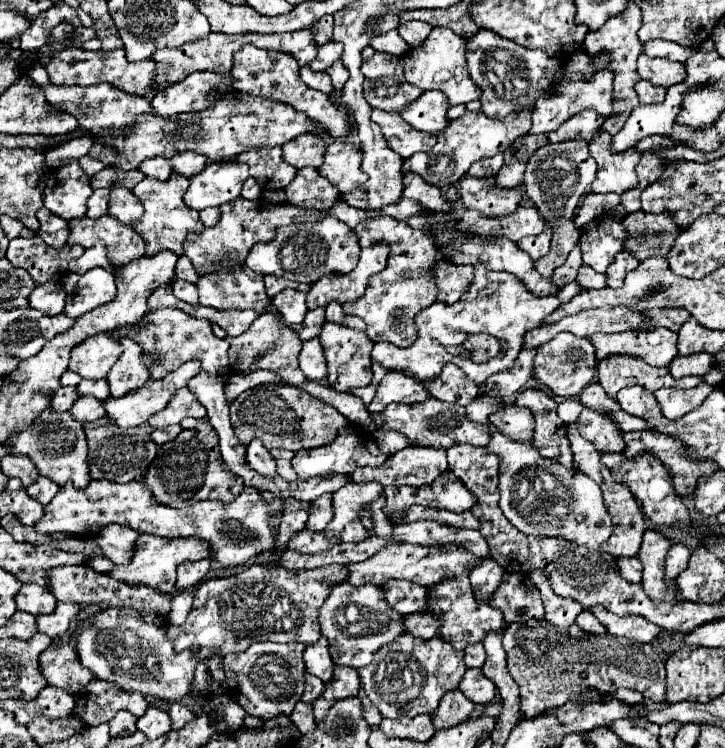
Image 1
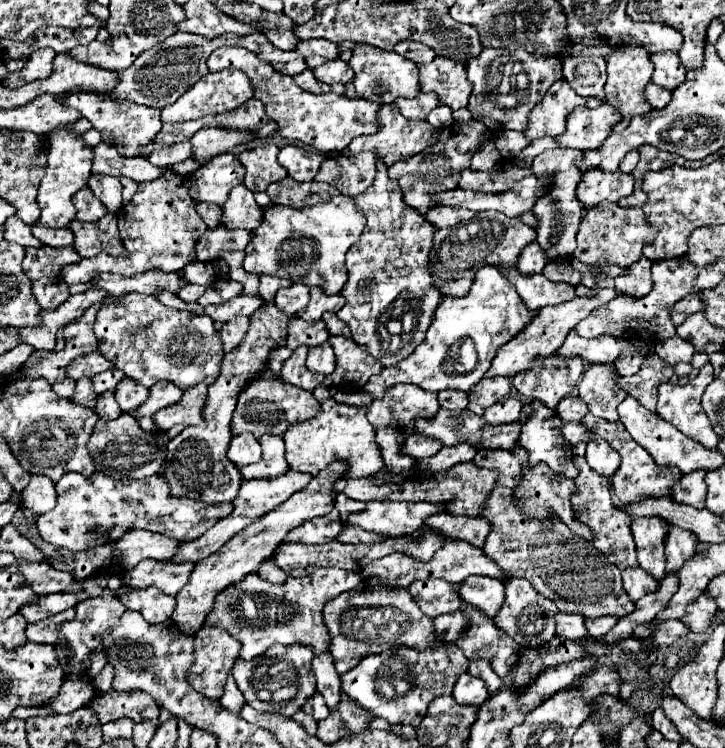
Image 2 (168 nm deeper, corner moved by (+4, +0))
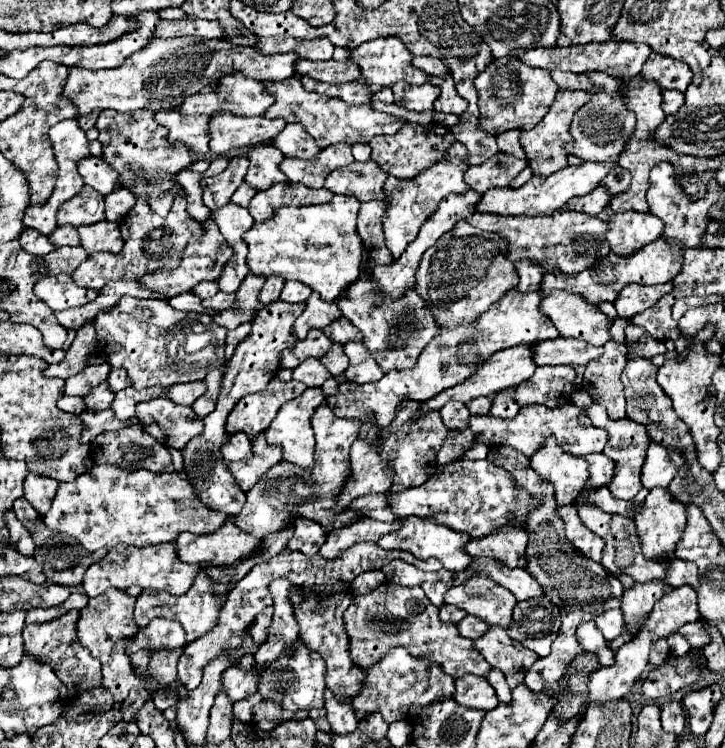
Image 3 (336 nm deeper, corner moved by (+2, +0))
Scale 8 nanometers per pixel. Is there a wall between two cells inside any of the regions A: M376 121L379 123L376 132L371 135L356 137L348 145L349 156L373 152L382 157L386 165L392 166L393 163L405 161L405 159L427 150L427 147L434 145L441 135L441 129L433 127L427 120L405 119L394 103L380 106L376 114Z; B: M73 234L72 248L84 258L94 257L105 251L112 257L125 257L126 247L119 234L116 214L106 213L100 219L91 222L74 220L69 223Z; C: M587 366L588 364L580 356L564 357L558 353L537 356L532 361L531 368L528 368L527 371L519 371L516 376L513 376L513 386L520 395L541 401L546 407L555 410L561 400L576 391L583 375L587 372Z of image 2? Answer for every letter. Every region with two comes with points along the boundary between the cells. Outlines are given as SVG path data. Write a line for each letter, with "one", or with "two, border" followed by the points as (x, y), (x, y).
A: one
B: one
C: one

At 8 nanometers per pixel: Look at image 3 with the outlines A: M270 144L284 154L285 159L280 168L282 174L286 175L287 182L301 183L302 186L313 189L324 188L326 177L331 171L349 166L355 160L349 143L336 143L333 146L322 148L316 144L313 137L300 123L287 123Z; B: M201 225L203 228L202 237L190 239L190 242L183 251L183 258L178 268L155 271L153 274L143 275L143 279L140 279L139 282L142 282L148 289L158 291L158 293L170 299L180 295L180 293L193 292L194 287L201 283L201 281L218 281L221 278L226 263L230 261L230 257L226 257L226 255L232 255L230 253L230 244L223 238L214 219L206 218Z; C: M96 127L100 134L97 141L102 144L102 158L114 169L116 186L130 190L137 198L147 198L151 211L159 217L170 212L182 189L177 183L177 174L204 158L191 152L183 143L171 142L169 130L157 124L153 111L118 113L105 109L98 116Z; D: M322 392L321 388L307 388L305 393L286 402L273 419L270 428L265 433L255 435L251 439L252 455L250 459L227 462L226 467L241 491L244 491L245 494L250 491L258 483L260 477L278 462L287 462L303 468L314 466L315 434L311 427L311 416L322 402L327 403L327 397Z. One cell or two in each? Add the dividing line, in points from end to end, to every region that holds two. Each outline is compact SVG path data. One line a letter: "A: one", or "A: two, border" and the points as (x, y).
A: two, border (323, 149), (311, 158), (285, 158)
B: one
C: one
D: two, border (264, 433), (265, 440), (270, 445), (276, 446), (280, 451), (281, 461)

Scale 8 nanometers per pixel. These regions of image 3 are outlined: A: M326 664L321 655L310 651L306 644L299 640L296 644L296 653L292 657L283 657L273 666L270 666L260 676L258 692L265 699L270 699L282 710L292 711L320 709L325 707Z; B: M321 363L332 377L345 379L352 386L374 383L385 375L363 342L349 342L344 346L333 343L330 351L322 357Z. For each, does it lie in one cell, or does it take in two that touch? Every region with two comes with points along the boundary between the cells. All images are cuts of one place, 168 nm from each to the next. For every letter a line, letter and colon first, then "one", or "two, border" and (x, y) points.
A: one
B: two, border (343, 346), (348, 364), (341, 376), (342, 378)

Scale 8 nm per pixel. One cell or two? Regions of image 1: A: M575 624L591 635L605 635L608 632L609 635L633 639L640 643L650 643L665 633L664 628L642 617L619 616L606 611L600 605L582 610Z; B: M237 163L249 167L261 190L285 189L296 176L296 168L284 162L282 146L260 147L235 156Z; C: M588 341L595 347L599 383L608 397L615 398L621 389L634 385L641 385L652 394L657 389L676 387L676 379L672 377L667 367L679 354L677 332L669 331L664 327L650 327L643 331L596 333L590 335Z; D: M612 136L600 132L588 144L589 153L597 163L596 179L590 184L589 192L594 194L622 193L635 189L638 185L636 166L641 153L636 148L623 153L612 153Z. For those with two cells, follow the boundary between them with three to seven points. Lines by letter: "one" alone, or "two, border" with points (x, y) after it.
A: two, border (589, 609), (606, 627), (607, 631)
B: one
C: two, border (598, 362), (612, 354), (626, 354), (634, 355), (647, 364), (666, 368)
D: one

